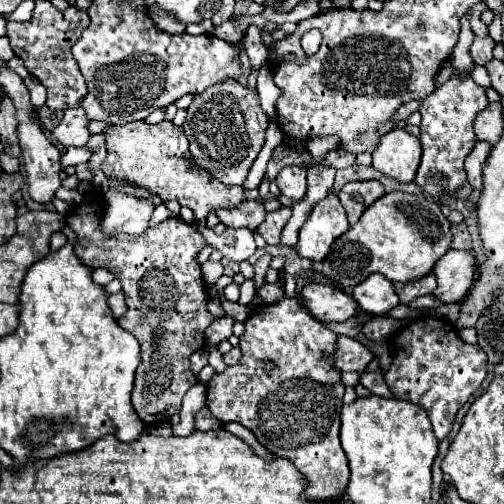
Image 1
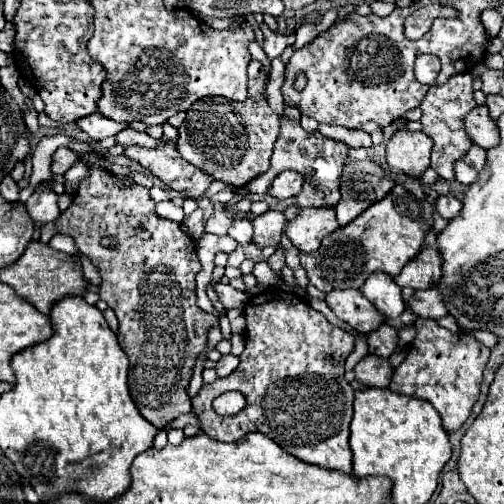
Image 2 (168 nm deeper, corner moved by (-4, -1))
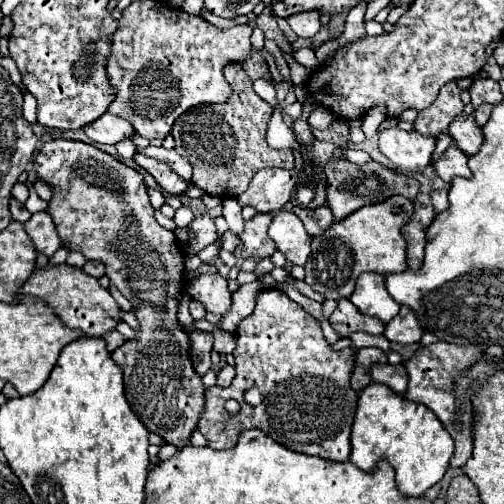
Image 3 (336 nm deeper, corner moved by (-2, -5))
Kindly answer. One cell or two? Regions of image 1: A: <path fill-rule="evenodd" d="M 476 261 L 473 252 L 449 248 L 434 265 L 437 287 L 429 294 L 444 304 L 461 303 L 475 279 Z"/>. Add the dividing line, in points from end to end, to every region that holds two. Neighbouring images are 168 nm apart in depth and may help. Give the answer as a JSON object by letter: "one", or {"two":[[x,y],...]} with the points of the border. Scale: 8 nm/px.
{"A":"one"}

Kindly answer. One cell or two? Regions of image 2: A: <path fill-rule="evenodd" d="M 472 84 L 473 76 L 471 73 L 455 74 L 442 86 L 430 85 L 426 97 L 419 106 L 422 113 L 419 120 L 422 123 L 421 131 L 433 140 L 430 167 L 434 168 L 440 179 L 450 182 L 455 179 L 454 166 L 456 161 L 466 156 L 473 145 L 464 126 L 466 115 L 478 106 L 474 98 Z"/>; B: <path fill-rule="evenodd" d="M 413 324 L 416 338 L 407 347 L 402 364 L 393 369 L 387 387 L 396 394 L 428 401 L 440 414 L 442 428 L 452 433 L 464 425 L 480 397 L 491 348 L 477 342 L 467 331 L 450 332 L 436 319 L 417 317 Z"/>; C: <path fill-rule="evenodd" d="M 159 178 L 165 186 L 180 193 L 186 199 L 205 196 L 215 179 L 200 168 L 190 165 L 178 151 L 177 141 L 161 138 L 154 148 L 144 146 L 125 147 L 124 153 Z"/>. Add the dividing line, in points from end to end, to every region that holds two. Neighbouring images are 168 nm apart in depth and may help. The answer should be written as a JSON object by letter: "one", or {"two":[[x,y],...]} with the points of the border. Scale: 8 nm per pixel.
{"A":"one","B":"one","C":"one"}

